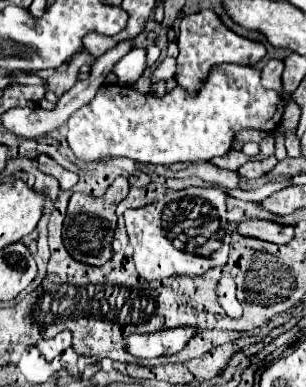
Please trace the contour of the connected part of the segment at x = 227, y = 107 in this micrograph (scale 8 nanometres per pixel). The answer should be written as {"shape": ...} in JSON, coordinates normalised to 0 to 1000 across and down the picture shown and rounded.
{"shape":[[[716,165],[703,171],[683,196],[670,202],[663,222],[650,238],[611,238],[598,222],[572,222],[559,238],[546,238],[533,253],[513,253],[513,248],[493,248],[493,243],[461,243],[448,238],[441,227],[395,227],[386,214],[379,217],[337,217],[324,230],[324,238],[310,245],[304,258],[258,279],[225,310],[219,310],[219,367],[232,377],[232,388],[245,393],[245,403],[258,413],[278,413],[278,419],[297,419],[297,413],[324,413],[337,403],[408,403],[408,408],[428,408],[441,419],[467,419],[467,424],[572,424],[572,419],[676,419],[703,403],[735,403],[748,388],[755,388],[755,372],[761,372],[761,357],[775,341],[788,336],[807,336],[807,331],[833,331],[833,336],[899,336],[912,320],[918,320],[918,295],[912,295],[912,279],[925,274],[918,253],[905,238],[892,233],[866,233],[846,212],[846,181],[833,181],[827,171],[775,171],[775,165]]]}

